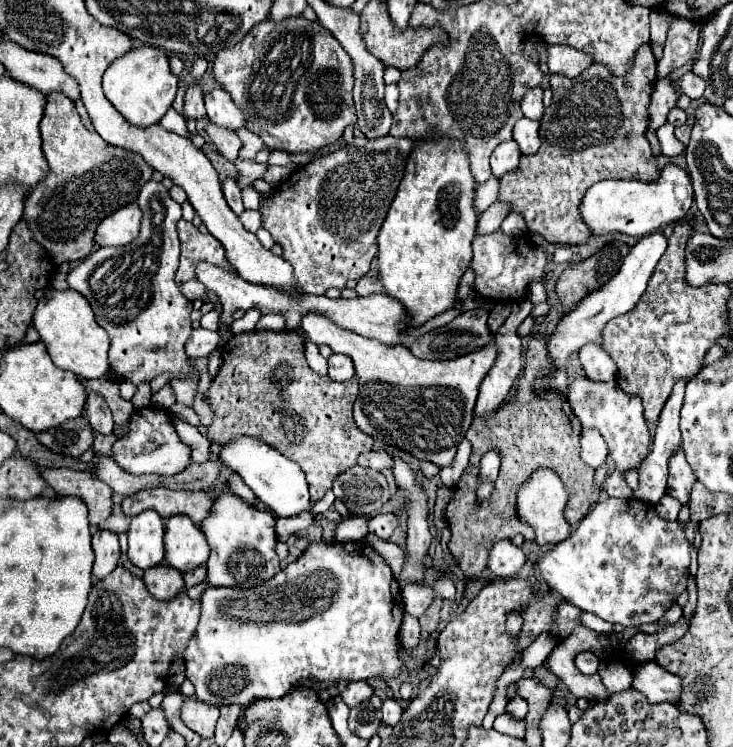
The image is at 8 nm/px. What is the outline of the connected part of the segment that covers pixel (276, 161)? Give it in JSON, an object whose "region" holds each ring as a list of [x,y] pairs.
{"region":[[[272,150],[268,164],[272,164],[272,166],[290,166],[292,164],[292,158],[284,150]]]}

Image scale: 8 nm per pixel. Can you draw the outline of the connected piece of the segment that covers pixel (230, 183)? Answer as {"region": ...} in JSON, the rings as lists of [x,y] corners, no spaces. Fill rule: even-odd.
{"region":[[[224,178],[222,180],[222,192],[224,192],[224,198],[228,202],[228,206],[232,208],[232,212],[236,212],[238,216],[242,214],[244,206],[242,206],[242,198],[240,198],[240,188],[236,184],[236,178]]]}

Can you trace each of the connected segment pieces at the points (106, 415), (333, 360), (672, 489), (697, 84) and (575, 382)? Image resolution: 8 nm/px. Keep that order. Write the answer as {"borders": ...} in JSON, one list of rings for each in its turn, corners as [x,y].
{"borders":[[[[88,394],[86,416],[90,420],[92,430],[96,430],[100,434],[112,434],[112,428],[114,428],[112,412],[108,410],[106,400],[100,394]]],[[[332,354],[328,358],[328,376],[334,382],[346,382],[354,376],[354,364],[352,358],[348,358],[346,354]]],[[[682,450],[672,458],[672,464],[670,464],[670,476],[668,476],[668,494],[678,498],[682,504],[688,506],[690,502],[690,490],[692,490],[692,484],[696,482],[696,476],[694,472],[690,470]]],[[[692,72],[684,74],[680,80],[678,80],[678,86],[680,86],[680,92],[688,94],[692,100],[696,98],[702,98],[702,92],[704,92],[704,80]]],[[[570,374],[570,384],[566,390],[566,398],[572,406],[574,416],[580,420],[582,428],[594,428],[602,434],[602,438],[608,444],[610,458],[614,462],[614,472],[604,480],[604,490],[612,498],[622,498],[630,500],[632,498],[632,488],[626,484],[624,474],[628,470],[638,470],[640,464],[648,458],[650,454],[650,434],[648,426],[644,420],[644,410],[642,410],[642,400],[640,396],[626,394],[622,388],[618,388],[616,382],[596,382],[590,380],[588,376],[578,376]]]]}

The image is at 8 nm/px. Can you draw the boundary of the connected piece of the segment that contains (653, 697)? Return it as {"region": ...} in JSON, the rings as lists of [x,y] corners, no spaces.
{"region":[[[646,662],[636,666],[632,686],[638,692],[642,692],[652,704],[662,704],[662,702],[680,704],[680,696],[682,696],[680,678],[666,672],[656,662]]]}

